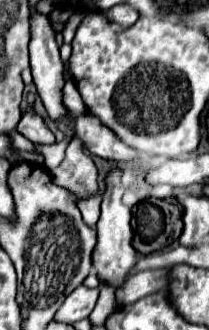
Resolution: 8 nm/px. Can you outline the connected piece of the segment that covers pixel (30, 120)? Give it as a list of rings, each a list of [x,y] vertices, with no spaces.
[[[32,108],[22,112],[22,120],[18,122],[18,132],[24,134],[30,142],[54,144],[54,134],[48,130],[48,126],[44,124],[42,116],[36,114]]]

